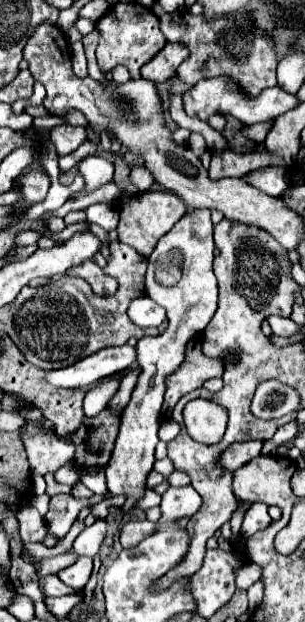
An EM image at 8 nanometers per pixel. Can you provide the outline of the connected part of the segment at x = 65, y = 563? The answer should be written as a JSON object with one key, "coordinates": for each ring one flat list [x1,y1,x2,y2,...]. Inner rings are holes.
{"coordinates":[[57,555,57,557,51,557,51,559,41,559,39,563,39,573,41,575,57,575,61,569,73,565,77,561,77,555]]}

